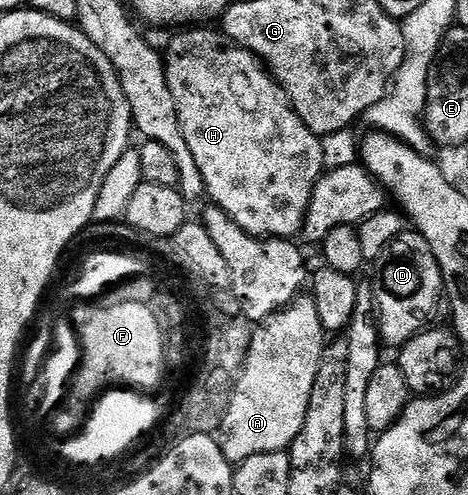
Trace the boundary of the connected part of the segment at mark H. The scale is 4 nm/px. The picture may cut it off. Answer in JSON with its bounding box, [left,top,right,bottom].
[164,28,326,239]

